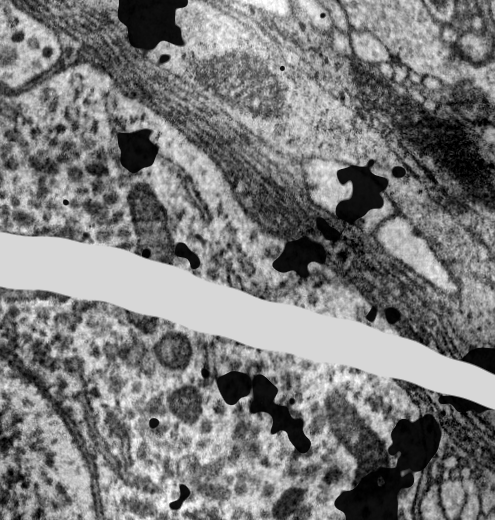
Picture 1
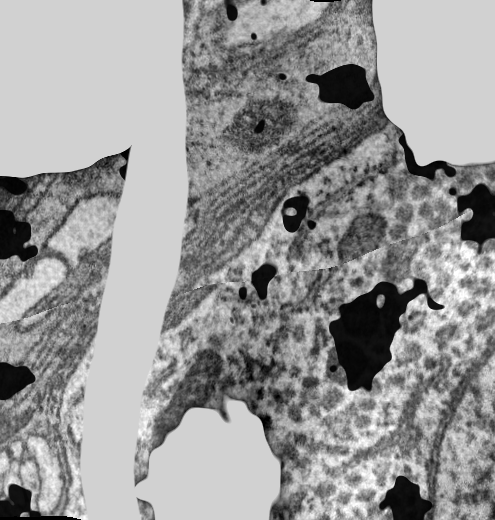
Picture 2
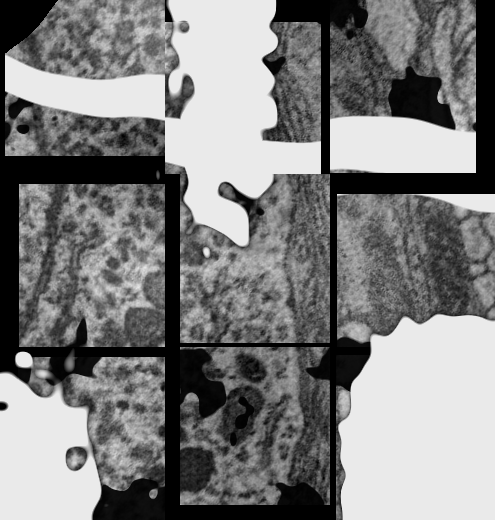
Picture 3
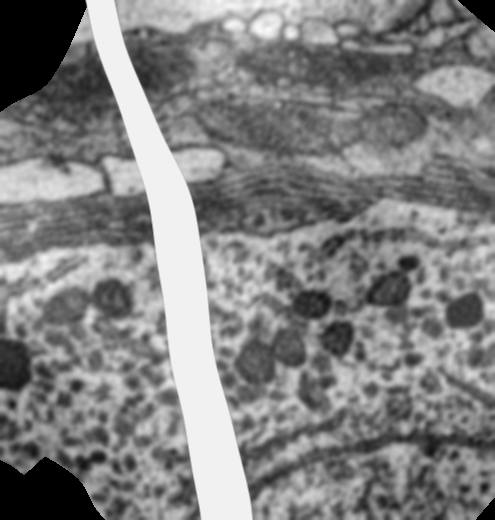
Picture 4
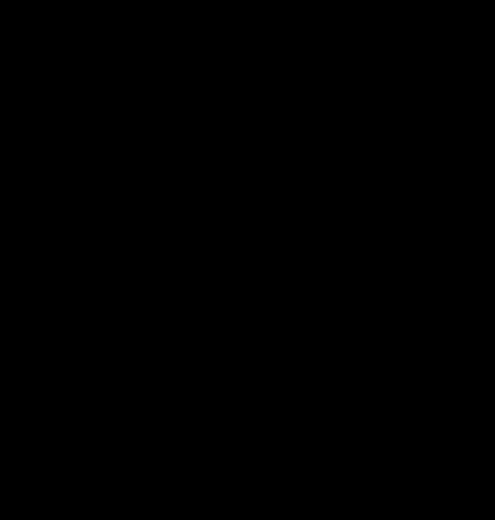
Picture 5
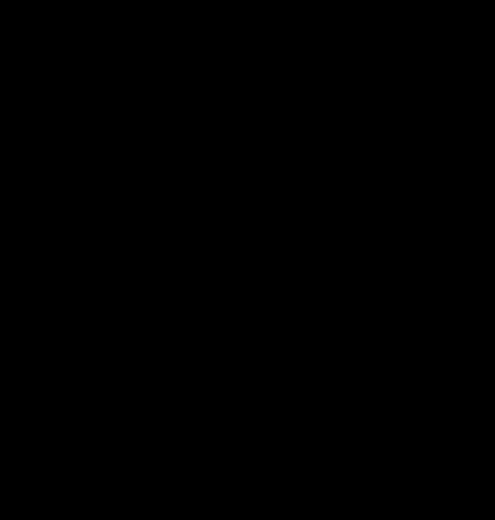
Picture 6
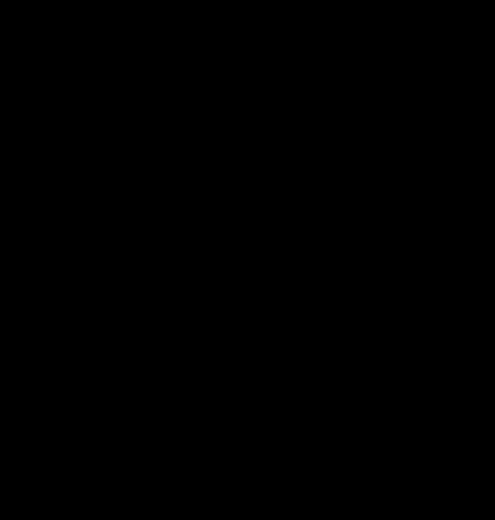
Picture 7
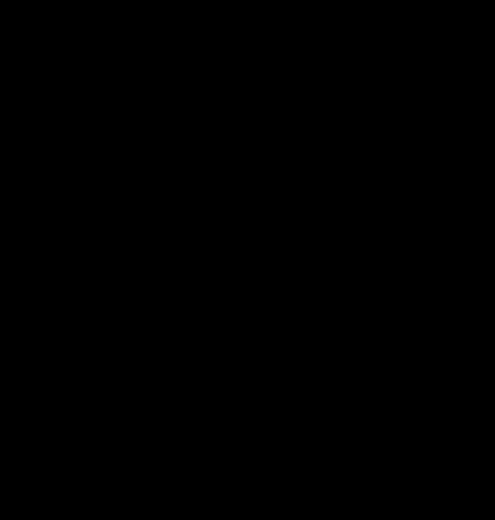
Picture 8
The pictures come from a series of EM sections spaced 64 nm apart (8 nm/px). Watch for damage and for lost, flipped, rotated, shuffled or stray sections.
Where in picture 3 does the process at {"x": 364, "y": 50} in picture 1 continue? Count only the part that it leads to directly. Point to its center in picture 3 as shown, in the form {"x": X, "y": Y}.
{"x": 476, "y": 244}

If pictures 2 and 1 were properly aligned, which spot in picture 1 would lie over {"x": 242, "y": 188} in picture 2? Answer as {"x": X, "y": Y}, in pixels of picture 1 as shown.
{"x": 264, "y": 153}

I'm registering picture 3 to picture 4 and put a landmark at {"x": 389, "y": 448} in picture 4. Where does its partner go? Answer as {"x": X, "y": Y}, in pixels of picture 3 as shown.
{"x": 50, "y": 195}

